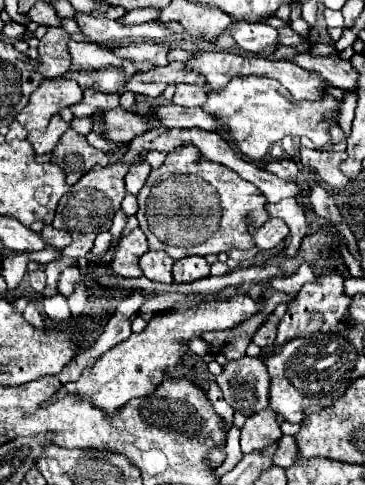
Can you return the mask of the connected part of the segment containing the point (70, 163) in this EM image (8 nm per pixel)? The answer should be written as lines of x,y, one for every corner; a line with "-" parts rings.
68,130
54,148
52,162
64,168
64,172
68,174
68,184
72,186
76,184
76,180
80,180
80,176
84,176
84,172
88,172
96,164
106,166
108,156
92,148
84,136
76,134
74,130

